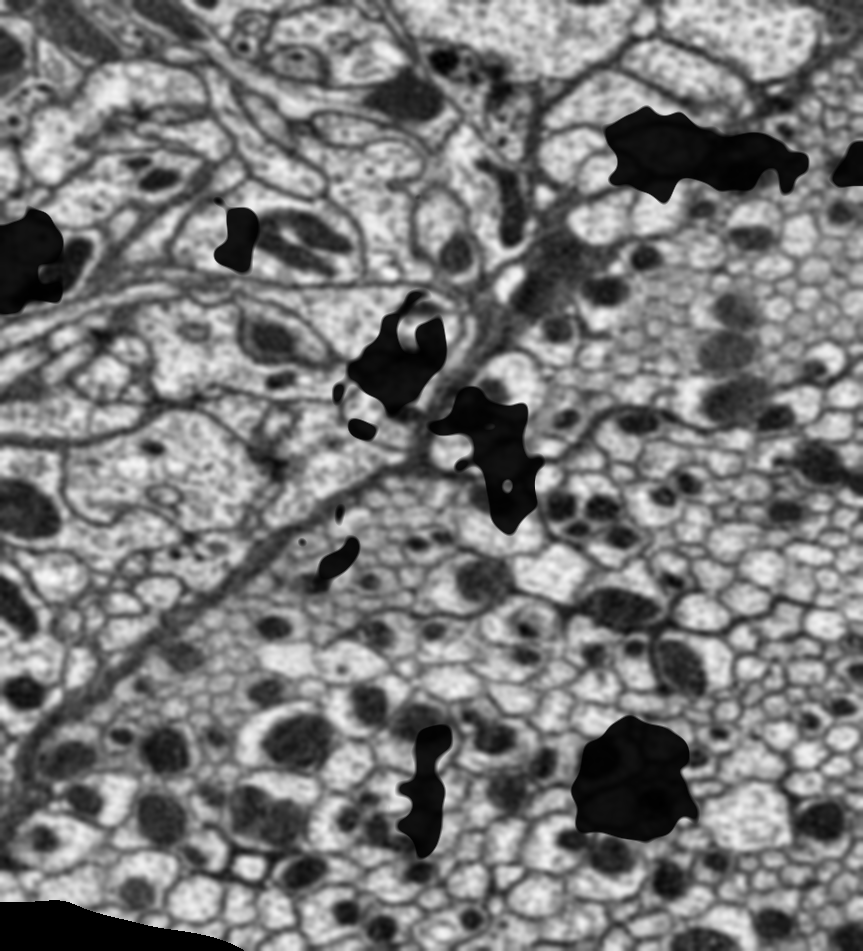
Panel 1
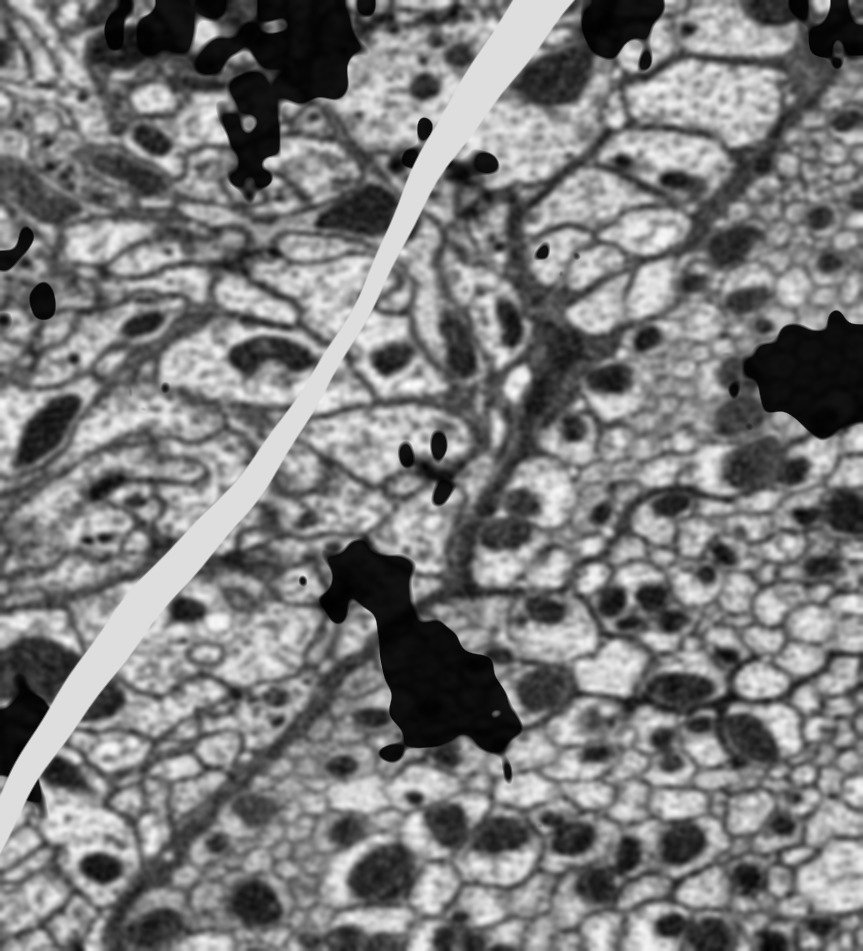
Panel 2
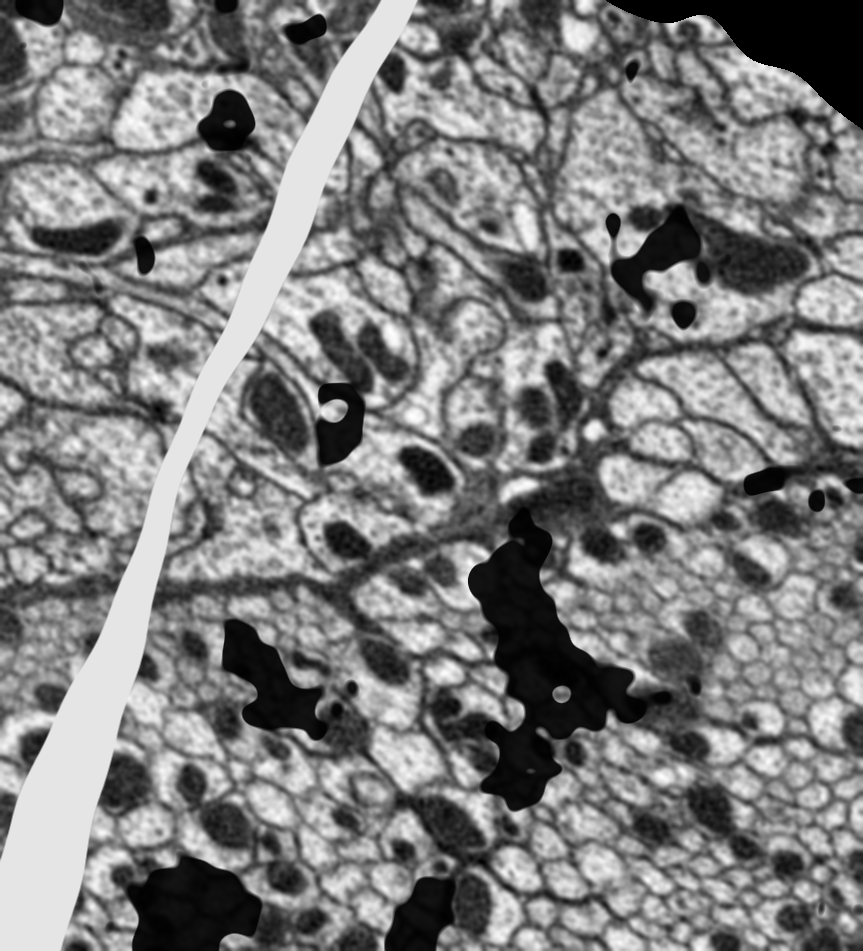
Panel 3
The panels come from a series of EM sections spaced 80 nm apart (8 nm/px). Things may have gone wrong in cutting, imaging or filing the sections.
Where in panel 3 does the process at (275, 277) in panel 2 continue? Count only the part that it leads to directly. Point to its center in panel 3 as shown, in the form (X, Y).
(447, 347)

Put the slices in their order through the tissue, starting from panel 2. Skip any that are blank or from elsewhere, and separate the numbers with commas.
2, 1, 3

